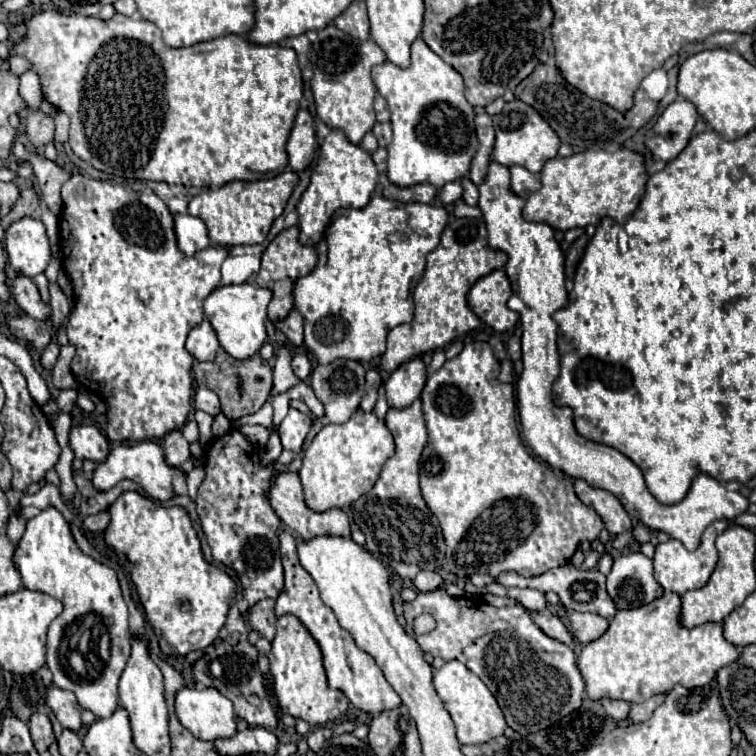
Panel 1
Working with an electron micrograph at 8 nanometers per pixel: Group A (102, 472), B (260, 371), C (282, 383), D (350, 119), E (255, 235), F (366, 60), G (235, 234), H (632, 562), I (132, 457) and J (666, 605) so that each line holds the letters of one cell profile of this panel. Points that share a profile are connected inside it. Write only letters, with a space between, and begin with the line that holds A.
A I
B
C
D F
E G
H
J

